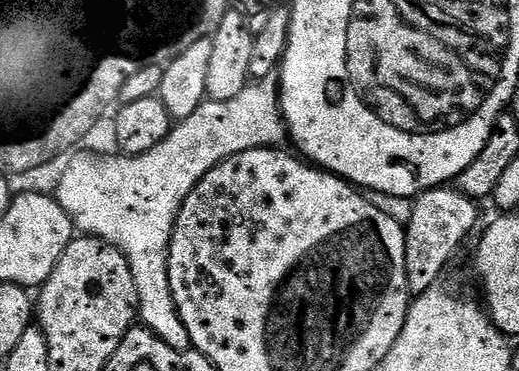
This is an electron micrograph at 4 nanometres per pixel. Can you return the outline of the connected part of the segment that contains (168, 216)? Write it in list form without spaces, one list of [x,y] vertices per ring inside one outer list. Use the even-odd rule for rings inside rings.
[[[272,74],[250,81],[249,85],[243,88],[243,92],[235,96],[235,100],[206,100],[199,108],[195,108],[195,112],[191,112],[191,116],[180,119],[170,129],[169,135],[159,144],[155,144],[155,148],[142,154],[112,158],[109,154],[74,153],[68,159],[69,167],[62,172],[61,179],[57,182],[57,203],[63,208],[63,212],[67,212],[74,227],[82,235],[101,238],[113,246],[118,246],[125,253],[125,259],[129,261],[129,267],[135,276],[135,288],[141,301],[140,321],[152,334],[159,336],[159,340],[171,344],[171,348],[187,350],[191,346],[189,333],[173,299],[169,279],[169,245],[181,206],[203,180],[203,176],[211,172],[211,168],[239,152],[277,148],[282,145],[281,141],[286,141],[287,127],[281,114],[280,88],[280,77]]]

